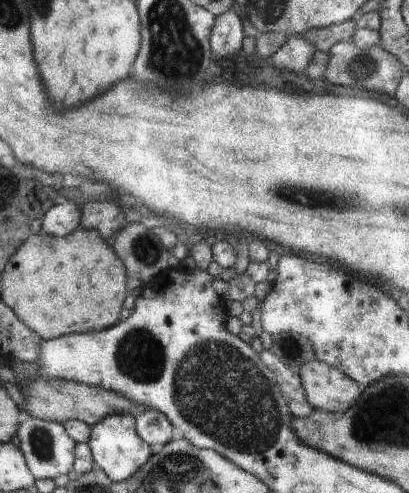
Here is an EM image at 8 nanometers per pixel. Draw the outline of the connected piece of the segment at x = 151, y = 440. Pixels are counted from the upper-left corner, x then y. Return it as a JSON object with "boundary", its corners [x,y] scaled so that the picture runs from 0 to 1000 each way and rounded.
{"boundary":[[[362,830],[337,834],[333,872],[374,911],[389,911],[421,892],[421,858],[389,832]]]}

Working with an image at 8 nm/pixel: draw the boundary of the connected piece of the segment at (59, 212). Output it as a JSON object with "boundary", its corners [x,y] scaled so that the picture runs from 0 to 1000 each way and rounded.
{"boundary":[[[178,410],[137,412],[112,434],[108,434],[105,456],[98,467],[108,467],[115,477],[134,481],[159,481],[186,467],[198,454],[198,424]]]}

